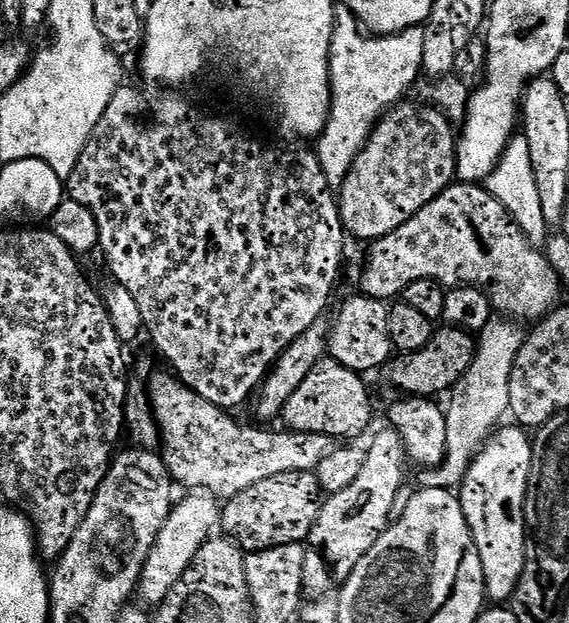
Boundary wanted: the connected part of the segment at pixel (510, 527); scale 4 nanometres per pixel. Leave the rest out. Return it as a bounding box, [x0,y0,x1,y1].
[457,427,535,603]

